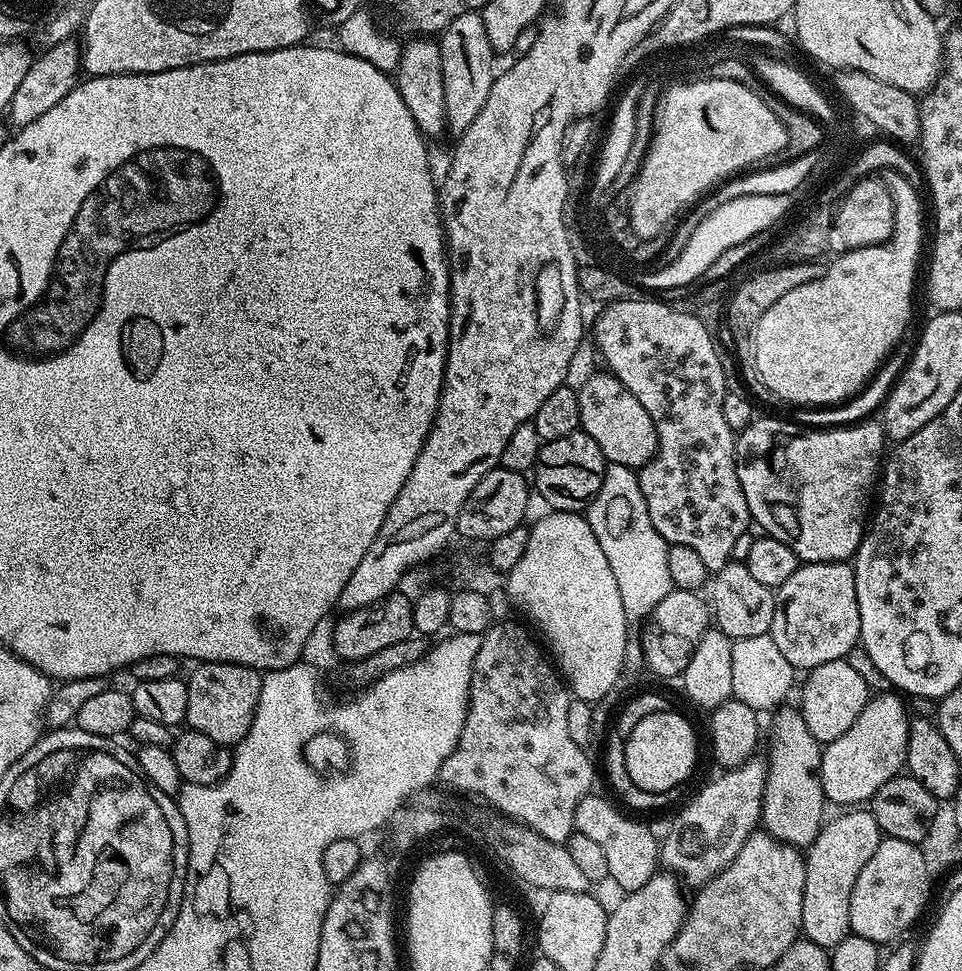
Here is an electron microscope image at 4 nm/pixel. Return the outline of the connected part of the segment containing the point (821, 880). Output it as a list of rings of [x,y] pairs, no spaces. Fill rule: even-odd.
[[[844,810],[841,812],[844,812],[841,816],[836,816],[833,820],[831,817],[831,819],[821,827],[818,838],[814,838],[814,842],[807,848],[804,857],[804,865],[806,866],[806,886],[802,890],[802,936],[827,950],[830,950],[834,946],[838,946],[838,942],[842,942],[842,938],[846,938],[850,935],[850,894],[854,890],[854,882],[858,882],[858,874],[862,874],[862,866],[866,866],[866,862],[870,862],[870,858],[874,858],[874,850],[878,850],[878,846],[882,839],[880,827],[878,826],[878,822],[872,817],[871,811]]]

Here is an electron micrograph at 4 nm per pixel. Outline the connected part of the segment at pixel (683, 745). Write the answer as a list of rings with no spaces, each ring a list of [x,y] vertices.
[[[672,711],[655,712],[642,718],[625,742],[626,768],[635,785],[644,791],[679,789],[696,768],[696,732],[682,713]]]

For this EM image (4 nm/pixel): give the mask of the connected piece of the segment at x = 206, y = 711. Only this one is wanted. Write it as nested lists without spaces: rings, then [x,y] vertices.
[[[200,662],[195,665],[192,677],[187,677],[188,697],[186,698],[187,727],[194,732],[214,738],[222,746],[235,746],[250,730],[252,719],[260,697],[261,673],[241,664],[210,664]]]

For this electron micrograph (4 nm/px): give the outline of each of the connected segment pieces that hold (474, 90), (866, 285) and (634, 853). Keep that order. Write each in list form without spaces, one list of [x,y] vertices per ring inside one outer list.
[[[479,12],[454,18],[454,22],[450,22],[450,26],[439,37],[438,43],[442,54],[447,131],[459,134],[467,130],[474,118],[478,118],[478,110],[482,110],[482,106],[486,106],[486,98],[490,98],[492,83],[498,75],[497,69],[492,69],[494,53],[490,38],[486,38],[486,26]]]
[[[893,175],[890,189],[893,206],[896,208],[896,220],[893,223],[893,234],[887,243],[870,245],[869,248],[854,249],[852,252],[841,252],[836,261],[825,267],[822,278],[814,278],[814,282],[806,282],[806,286],[797,286],[790,294],[782,294],[766,314],[757,322],[754,329],[754,347],[756,350],[756,376],[776,396],[789,400],[792,404],[820,404],[819,406],[836,406],[856,395],[869,380],[877,368],[888,359],[889,352],[901,343],[904,327],[912,316],[912,283],[916,280],[916,263],[920,260],[920,243],[924,240],[924,216],[920,213],[920,200],[916,197],[917,189],[904,176]]]
[[[589,794],[582,798],[582,802],[578,802],[574,810],[574,829],[588,835],[606,854],[606,866],[611,883],[616,883],[621,888],[621,893],[627,894],[638,890],[638,886],[646,886],[646,882],[650,882],[650,878],[658,871],[658,836],[655,836],[646,825],[623,816],[624,812],[612,800],[613,805],[606,797],[596,795]]]

